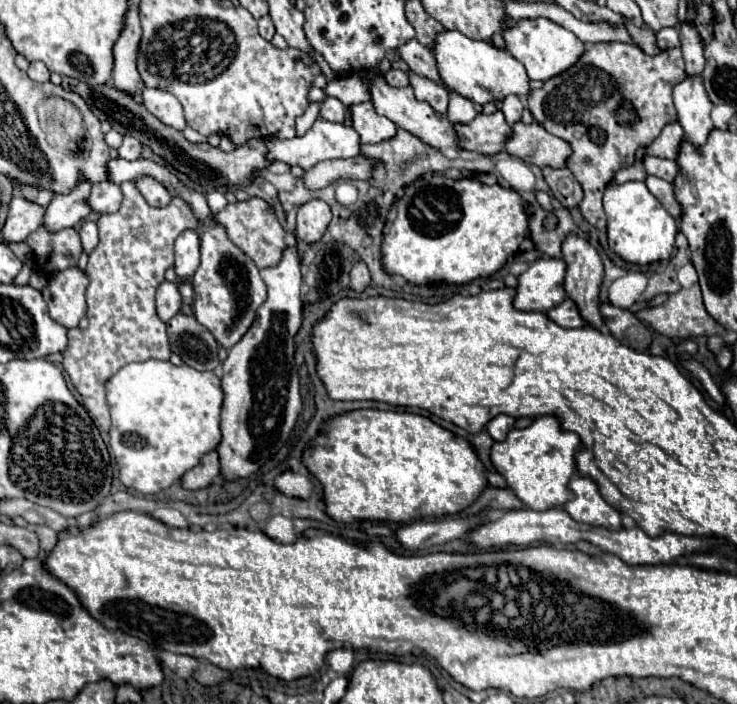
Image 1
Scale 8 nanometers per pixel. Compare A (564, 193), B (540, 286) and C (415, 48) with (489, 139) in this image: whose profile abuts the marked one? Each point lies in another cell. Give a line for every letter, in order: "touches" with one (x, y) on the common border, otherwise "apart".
A: apart
B: apart
C: apart

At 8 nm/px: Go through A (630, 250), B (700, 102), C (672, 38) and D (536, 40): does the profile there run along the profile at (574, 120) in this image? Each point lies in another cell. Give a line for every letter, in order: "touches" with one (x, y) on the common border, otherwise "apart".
A: touches (603, 206)
B: touches (672, 98)
C: touches (671, 48)
D: touches (567, 69)

